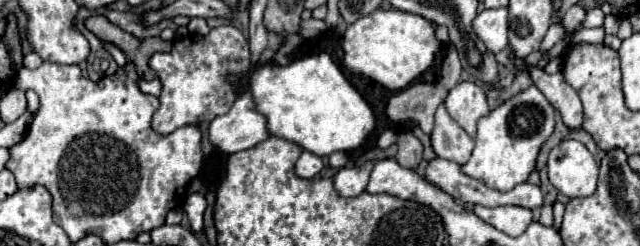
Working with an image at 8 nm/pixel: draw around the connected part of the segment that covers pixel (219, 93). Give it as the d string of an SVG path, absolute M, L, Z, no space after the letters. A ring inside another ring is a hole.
M221 25L207 35L187 35L173 43L169 53L155 53L149 59L163 89L159 109L153 113L151 129L159 135L169 135L185 125L209 123L213 117L227 113L237 99L237 83L251 67L249 43L233 25Z

